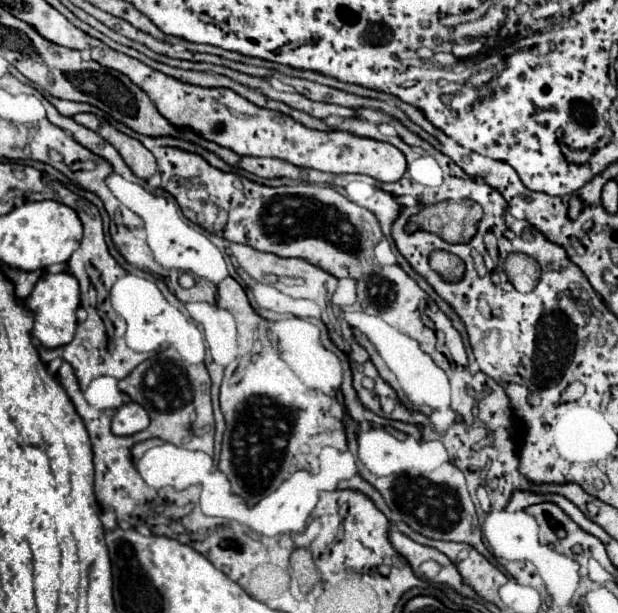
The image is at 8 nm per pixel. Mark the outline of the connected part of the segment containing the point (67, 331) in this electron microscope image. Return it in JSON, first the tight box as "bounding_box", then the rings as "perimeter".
{"bounding_box":[26,273,80,349],"perimeter":[[[46,273],[42,279],[36,283],[34,291],[30,293],[26,307],[34,315],[34,329],[32,335],[42,343],[46,349],[56,349],[62,345],[68,345],[74,337],[76,331],[76,311],[80,305],[80,291],[78,291],[78,281],[70,273]]]}

